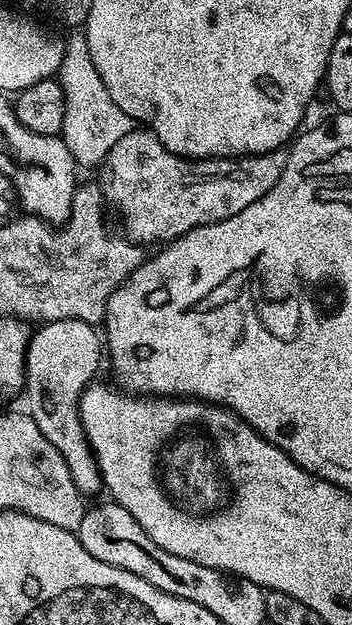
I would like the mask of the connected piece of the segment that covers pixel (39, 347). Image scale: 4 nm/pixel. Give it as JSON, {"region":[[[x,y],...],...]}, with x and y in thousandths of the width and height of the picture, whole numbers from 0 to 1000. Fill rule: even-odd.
{"region":[[[173,510],[114,518],[88,538],[77,558],[77,608],[71,611],[74,659],[105,677],[116,696],[173,722],[185,747],[207,765],[207,779],[259,798],[267,789],[290,790],[293,762],[259,710],[247,706],[241,683],[230,677],[224,642],[247,618],[273,608],[270,595],[298,578],[298,546],[284,528],[230,510]]]}

